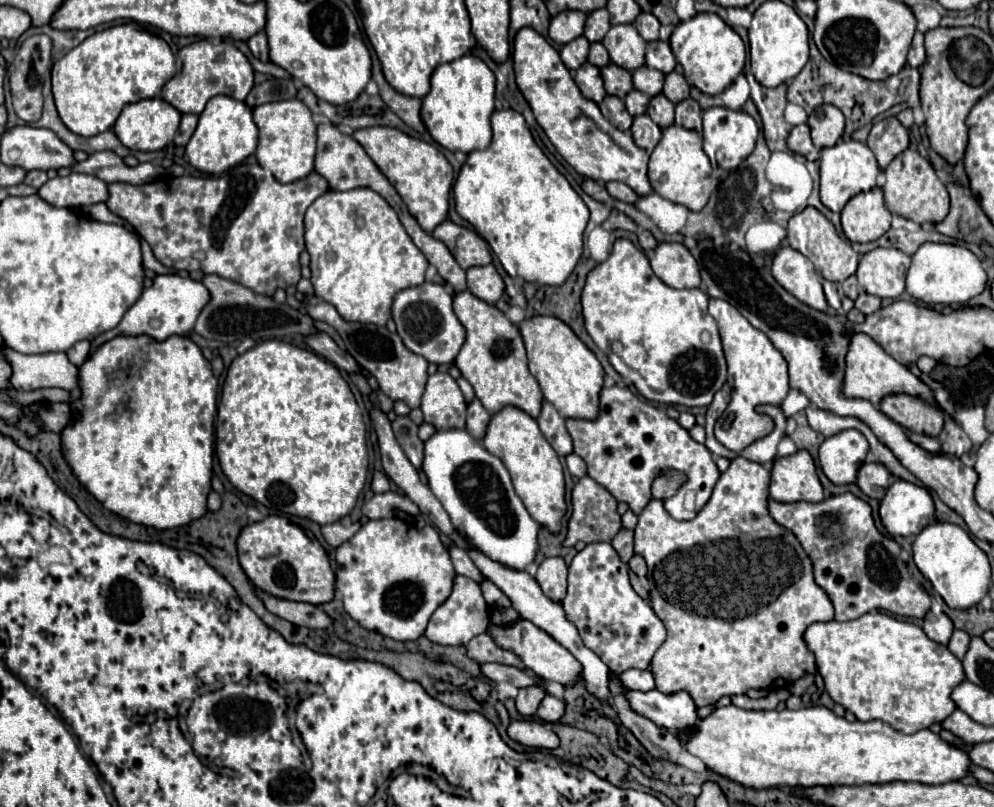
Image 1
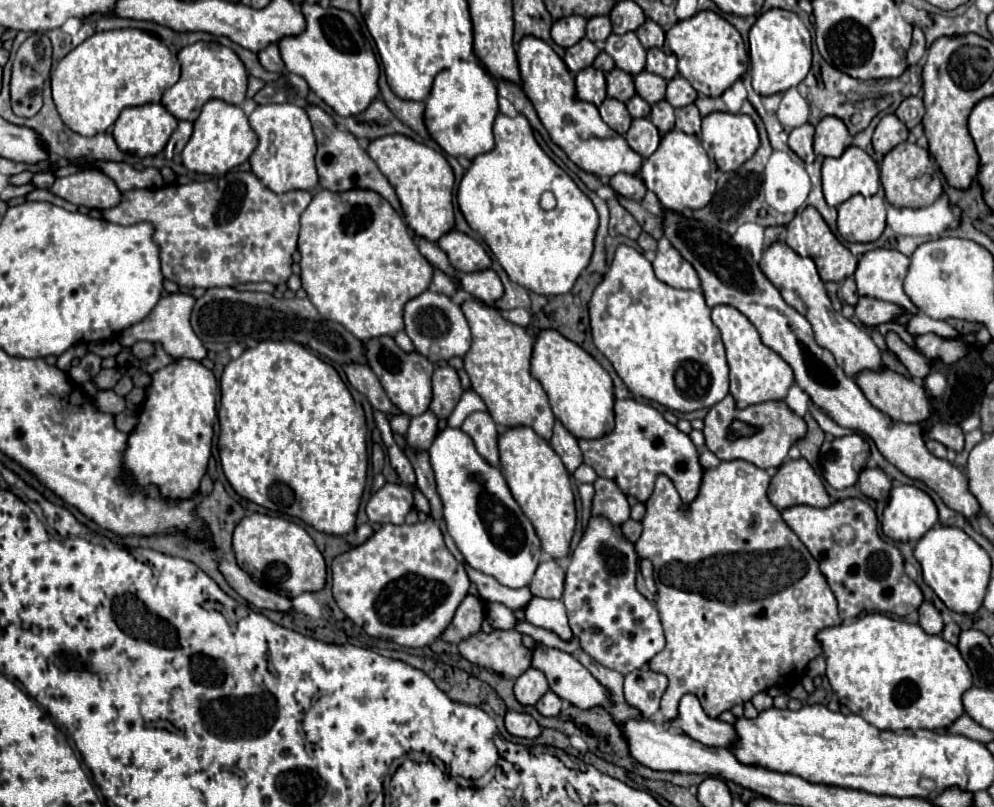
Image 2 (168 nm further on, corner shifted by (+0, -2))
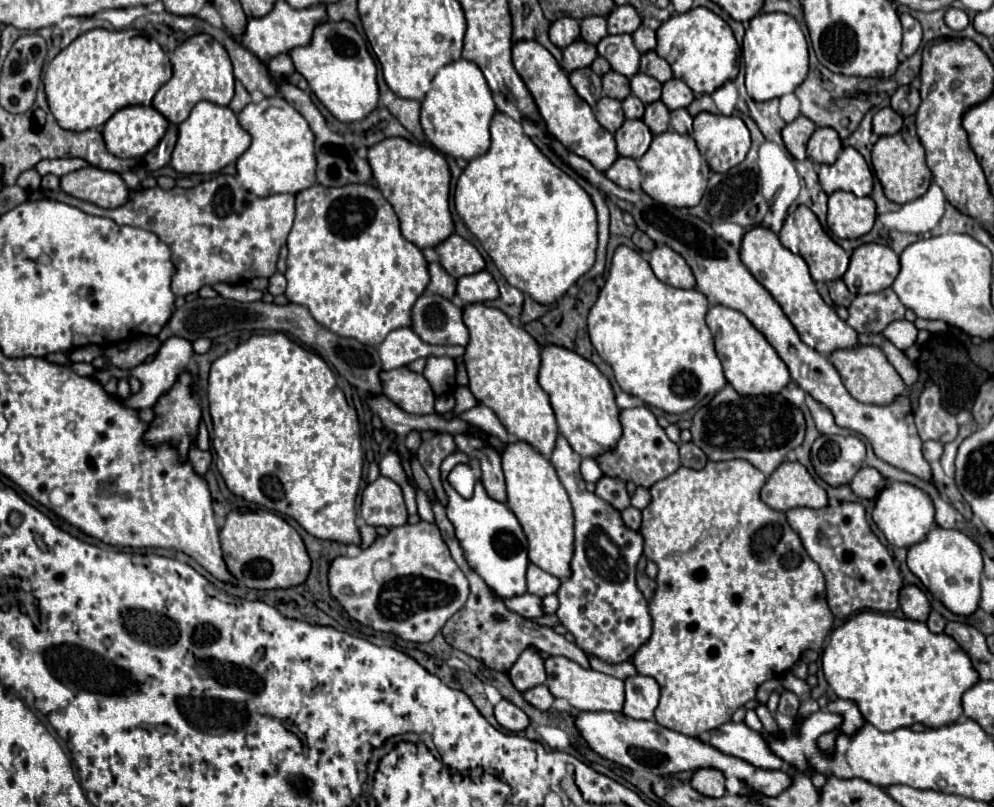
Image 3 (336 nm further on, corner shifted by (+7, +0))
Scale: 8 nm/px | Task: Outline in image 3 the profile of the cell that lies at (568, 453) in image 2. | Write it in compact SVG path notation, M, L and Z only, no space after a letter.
M559 434L551 454L561 484L565 486L575 512L575 554L571 558L571 576L561 580L557 590L559 622L575 636L575 644L587 654L607 664L621 664L635 656L637 648L649 642L653 632L647 600L635 584L635 566L643 554L643 538L627 528L621 514L585 490L579 474L581 456Z

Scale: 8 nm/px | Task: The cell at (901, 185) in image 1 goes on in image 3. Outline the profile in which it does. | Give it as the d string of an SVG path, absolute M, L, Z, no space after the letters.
M905 130L897 132L893 136L881 136L877 140L877 144L873 146L871 164L883 186L885 196L897 204L907 204L911 200L921 198L931 184L931 170L925 164L925 150L923 150L919 138L911 136Z

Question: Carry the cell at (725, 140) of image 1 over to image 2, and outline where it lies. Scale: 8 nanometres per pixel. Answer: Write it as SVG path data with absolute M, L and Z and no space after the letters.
M712 112L702 118L702 146L714 158L716 166L722 172L732 172L740 168L752 154L758 150L758 130L750 116L746 114L728 114L728 112Z

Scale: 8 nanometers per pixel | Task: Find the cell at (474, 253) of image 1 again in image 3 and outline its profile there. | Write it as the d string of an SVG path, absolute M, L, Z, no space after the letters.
M451 234L447 240L437 244L435 250L441 258L441 266L453 278L475 274L485 268L485 260L479 254L479 250L473 244L469 244L465 238L461 238L459 234Z

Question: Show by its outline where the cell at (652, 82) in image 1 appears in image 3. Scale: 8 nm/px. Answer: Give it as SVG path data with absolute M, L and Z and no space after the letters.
M639 72L631 78L631 92L643 102L643 104L651 104L657 102L661 98L661 82L653 80L651 76Z

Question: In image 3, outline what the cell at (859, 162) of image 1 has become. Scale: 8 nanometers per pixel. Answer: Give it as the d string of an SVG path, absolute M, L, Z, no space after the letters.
M843 148L833 164L821 164L819 184L829 196L837 190L853 192L855 196L869 196L873 190L873 174L855 148Z

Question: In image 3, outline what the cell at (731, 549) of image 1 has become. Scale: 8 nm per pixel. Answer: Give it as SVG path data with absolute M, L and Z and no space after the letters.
M735 458L735 460L725 460L725 462L707 462L707 466L703 470L693 470L693 468L681 466L675 474L659 480L649 490L651 502L643 510L643 524L641 524L639 532L645 540L643 554L645 554L645 558L649 558L657 564L659 572L655 578L657 590L649 604L649 612L653 616L653 634L651 634L649 642L645 646L641 646L637 650L637 654L633 656L633 664L639 674L653 676L661 686L661 698L659 698L659 706L655 710L657 724L671 728L675 732L681 732L685 736L699 738L705 732L729 722L737 708L741 708L745 702L755 698L759 684L763 684L765 680L771 680L771 678L781 678L787 670L793 668L793 664L801 658L801 654L805 650L821 652L825 638L833 626L833 614L831 614L831 610L827 606L827 598L825 598L825 578L823 578L819 566L805 552L799 536L787 524L785 514L769 508L759 498L763 484L765 484L765 476L753 464L749 464L747 460Z

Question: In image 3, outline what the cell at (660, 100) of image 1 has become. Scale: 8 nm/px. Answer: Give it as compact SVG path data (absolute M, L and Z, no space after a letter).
M657 100L645 108L643 122L649 126L649 130L653 134L661 134L669 128L669 110L665 108L665 104L661 100Z

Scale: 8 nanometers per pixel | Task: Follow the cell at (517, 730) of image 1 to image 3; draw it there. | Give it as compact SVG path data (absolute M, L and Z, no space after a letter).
M501 700L495 706L495 718L509 732L523 732L529 726L527 714L521 708L517 708L515 704L511 704L509 700Z

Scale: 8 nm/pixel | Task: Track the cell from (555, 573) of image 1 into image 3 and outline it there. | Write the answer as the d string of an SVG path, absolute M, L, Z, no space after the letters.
M529 564L529 568L527 568L527 592L529 594L545 598L549 594L555 594L559 584L561 584L561 580L557 576L541 570L535 564Z

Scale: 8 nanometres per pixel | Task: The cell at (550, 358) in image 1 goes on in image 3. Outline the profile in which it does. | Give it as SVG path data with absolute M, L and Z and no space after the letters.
M545 346L541 348L541 368L539 368L539 386L549 394L551 406L555 410L559 432L567 438L571 448L581 454L595 458L611 450L619 436L619 408L609 380L597 370L597 366L577 352L563 346Z

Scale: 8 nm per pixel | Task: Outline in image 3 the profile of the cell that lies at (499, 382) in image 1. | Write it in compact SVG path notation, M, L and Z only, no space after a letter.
M467 304L463 308L463 322L469 328L469 344L465 346L463 362L469 374L469 388L477 402L489 406L495 416L501 420L501 424L507 428L509 436L513 440L523 440L529 442L537 452L541 452L545 458L551 456L555 448L555 438L557 438L557 424L553 416L553 408L549 404L549 396L543 392L543 388L537 382L537 372L539 372L539 344L519 326L513 326L511 320L497 308L485 306L485 304Z

